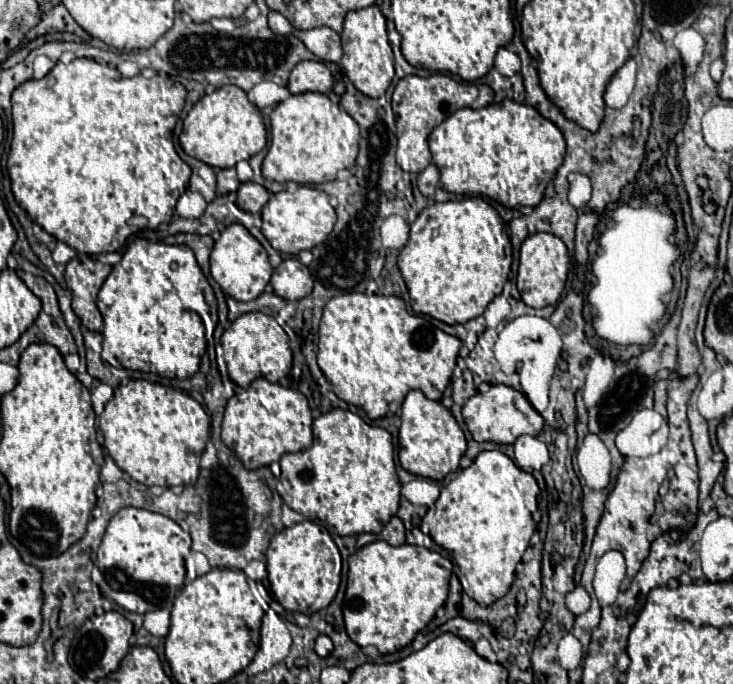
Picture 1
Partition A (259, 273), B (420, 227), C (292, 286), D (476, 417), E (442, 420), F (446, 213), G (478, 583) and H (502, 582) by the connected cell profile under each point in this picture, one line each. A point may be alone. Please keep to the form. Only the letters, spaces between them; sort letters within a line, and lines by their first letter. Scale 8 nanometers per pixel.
A
B F
C
D
E
G H

